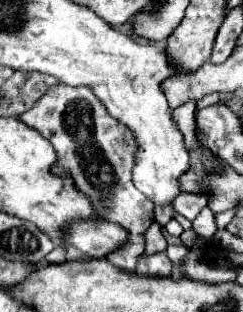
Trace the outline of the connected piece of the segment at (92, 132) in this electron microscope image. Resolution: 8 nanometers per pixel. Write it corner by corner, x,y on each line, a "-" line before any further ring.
55,85
37,101
33,109
25,111
19,119
25,125
37,129
55,147
59,169
73,177
77,189
93,197
97,213
101,213
103,219
115,221
129,231
127,245
111,253
107,259
115,267
127,273
135,273
137,261
145,249
145,231
153,223
153,203
141,191
137,191
131,181
135,153
131,131
113,119
105,105
101,105
101,101
89,93
91,91
85,87

